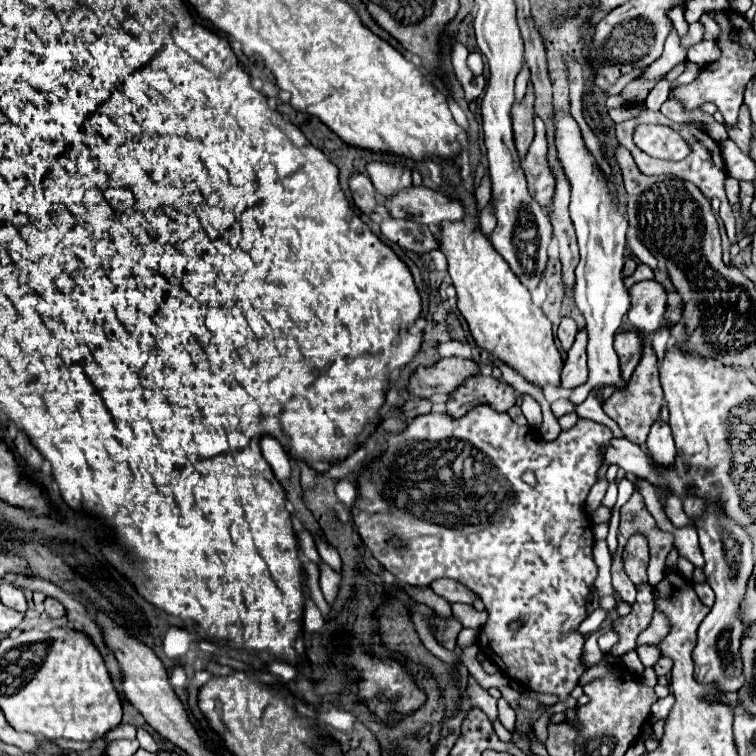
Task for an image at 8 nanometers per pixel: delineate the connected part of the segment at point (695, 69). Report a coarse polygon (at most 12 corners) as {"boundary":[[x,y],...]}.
{"boundary":[[686,62],[684,74],[674,84],[688,84],[696,80],[702,66]]}

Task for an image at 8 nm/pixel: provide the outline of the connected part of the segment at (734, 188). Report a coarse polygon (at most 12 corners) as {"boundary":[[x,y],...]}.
{"boundary":[[726,176],[728,202],[738,202],[738,180]]}

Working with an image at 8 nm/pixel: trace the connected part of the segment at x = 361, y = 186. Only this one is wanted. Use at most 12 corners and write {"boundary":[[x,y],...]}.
{"boundary":[[366,174],[350,180],[356,206],[372,214],[380,204],[380,196]]}

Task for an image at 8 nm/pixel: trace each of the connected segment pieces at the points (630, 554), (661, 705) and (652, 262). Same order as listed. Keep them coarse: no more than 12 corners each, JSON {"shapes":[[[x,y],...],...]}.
{"shapes":[[[632,536],[624,568],[634,586],[648,582],[648,544]],[[672,693],[651,707],[651,723],[666,718],[675,703]],[[637,237],[628,243],[632,254],[652,270],[658,260]]]}

